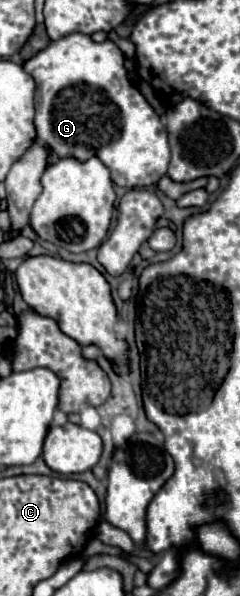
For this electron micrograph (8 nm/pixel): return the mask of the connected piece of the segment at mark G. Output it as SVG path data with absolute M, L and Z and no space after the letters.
M84 33L52 41L24 63L36 81L36 133L58 157L86 161L96 155L120 187L152 187L168 171L170 147L166 127L136 87L128 81L124 55L110 39L94 43Z

